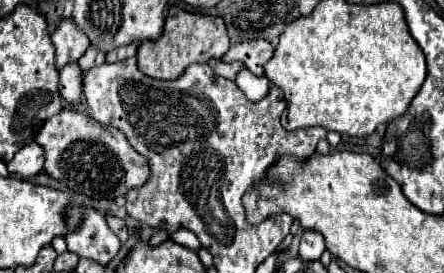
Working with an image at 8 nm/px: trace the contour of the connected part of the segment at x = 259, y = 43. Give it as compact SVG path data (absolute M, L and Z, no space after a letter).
M251 40L251 42L241 42L233 44L229 52L223 56L223 62L243 62L247 70L251 70L255 76L263 76L265 70L263 66L271 60L273 56L273 46L267 40Z

